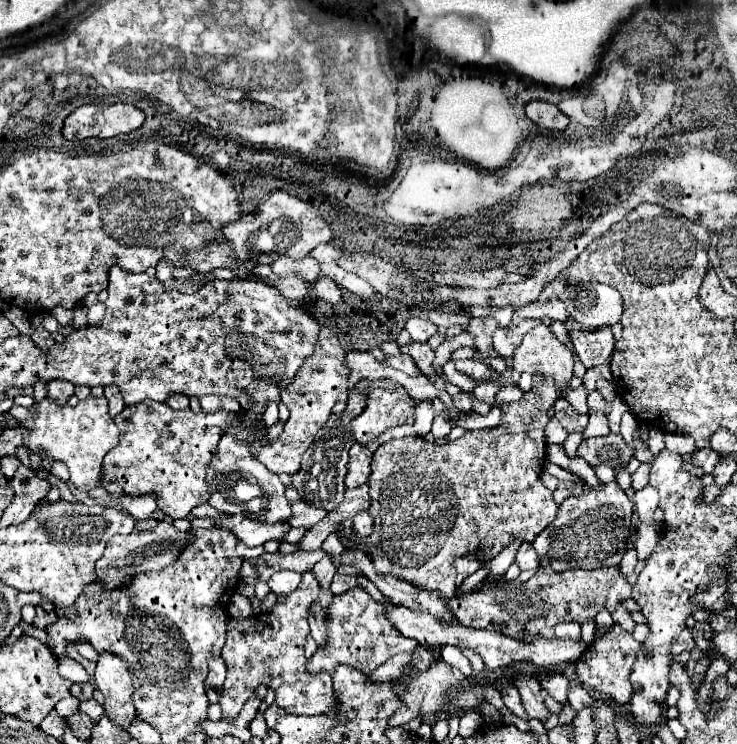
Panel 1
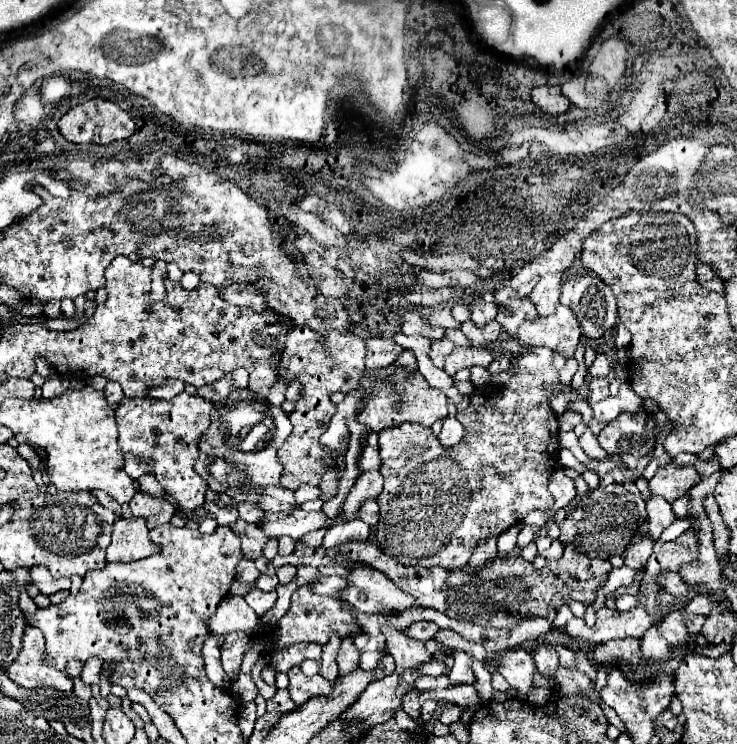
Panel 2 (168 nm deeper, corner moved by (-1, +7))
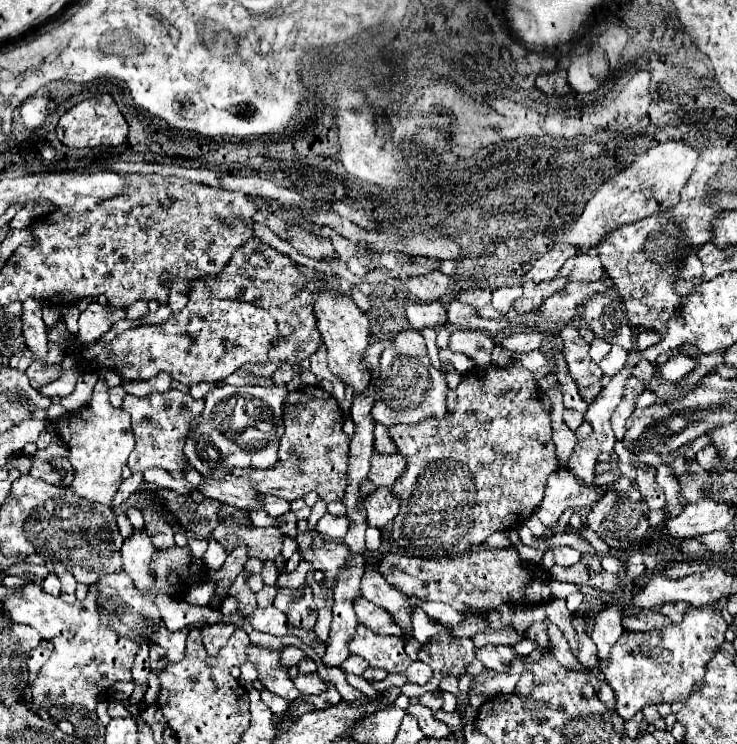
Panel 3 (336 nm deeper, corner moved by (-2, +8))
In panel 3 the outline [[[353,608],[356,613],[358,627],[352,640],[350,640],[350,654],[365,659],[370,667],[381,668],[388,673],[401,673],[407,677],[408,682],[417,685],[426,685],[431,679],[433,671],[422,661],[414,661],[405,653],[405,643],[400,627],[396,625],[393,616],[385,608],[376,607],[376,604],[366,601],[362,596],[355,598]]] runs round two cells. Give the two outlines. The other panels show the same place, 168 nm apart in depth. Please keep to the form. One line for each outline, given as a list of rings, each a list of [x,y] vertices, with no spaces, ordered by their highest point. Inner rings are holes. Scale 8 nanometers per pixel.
[[[362,596],[354,599],[353,608],[358,624],[368,627],[373,633],[396,637],[402,635],[400,627],[385,608],[376,607],[376,604],[366,601]]]
[[[358,624],[349,644],[350,654],[361,655],[370,667],[381,668],[388,673],[401,673],[410,683],[426,685],[433,671],[426,663],[410,659],[404,647],[401,636],[378,635],[361,624]]]

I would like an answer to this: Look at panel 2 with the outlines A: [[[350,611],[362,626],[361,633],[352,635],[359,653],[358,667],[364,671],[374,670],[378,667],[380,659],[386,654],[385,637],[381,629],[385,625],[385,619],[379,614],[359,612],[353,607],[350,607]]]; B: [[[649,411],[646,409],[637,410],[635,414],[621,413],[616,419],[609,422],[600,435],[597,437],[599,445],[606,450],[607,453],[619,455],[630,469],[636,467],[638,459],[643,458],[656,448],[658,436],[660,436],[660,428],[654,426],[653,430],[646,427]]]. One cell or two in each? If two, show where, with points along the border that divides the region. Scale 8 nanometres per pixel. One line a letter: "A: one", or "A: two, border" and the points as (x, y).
A: one
B: one

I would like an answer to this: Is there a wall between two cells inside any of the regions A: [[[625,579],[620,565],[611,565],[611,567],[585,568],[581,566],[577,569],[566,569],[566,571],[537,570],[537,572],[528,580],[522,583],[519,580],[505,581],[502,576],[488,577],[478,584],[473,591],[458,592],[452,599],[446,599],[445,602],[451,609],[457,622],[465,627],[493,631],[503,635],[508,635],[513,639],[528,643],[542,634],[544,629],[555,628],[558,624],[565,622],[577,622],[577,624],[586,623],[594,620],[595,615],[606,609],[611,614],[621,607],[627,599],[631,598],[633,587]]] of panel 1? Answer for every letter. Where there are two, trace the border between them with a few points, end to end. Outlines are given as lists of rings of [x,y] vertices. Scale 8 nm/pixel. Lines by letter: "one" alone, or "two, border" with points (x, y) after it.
A: one

